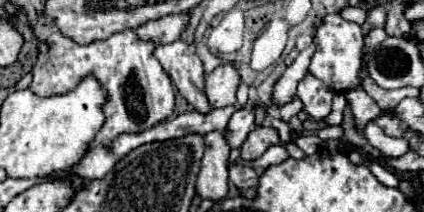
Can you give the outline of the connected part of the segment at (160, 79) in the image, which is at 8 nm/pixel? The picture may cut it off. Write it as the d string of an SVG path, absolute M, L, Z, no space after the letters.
M131 29L115 33L107 39L91 41L87 45L75 43L71 37L55 31L39 45L39 57L33 65L31 89L37 95L59 95L71 91L85 75L95 75L107 91L109 99L103 107L105 125L93 139L91 147L111 145L119 133L145 131L173 113L175 93L171 79L155 59L153 49L153 41L137 39Z

